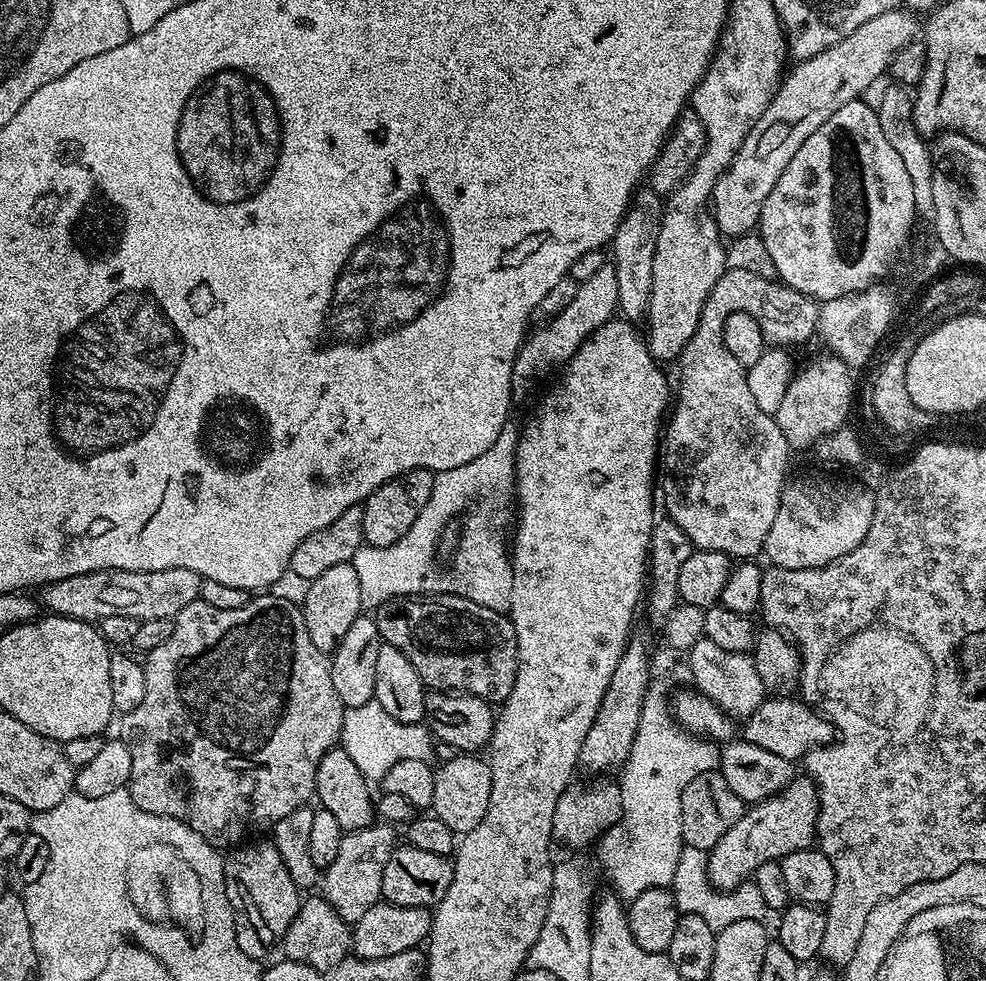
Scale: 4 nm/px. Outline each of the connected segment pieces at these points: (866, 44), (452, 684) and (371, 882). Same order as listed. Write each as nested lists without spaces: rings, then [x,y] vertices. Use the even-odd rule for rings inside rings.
[[[908,10],[878,14],[878,18],[870,18],[865,24],[858,26],[858,30],[843,36],[834,46],[814,54],[809,60],[799,61],[795,65],[797,68],[793,72],[791,69],[781,79],[770,106],[766,106],[766,110],[754,122],[750,134],[746,134],[738,154],[732,159],[732,164],[721,174],[712,191],[710,204],[714,209],[714,219],[725,237],[744,236],[759,225],[762,206],[766,198],[770,198],[770,190],[774,190],[778,178],[782,178],[782,170],[790,166],[790,158],[794,158],[794,154],[802,150],[802,142],[806,142],[806,138],[810,138],[810,134],[814,134],[814,130],[818,130],[818,126],[822,126],[822,122],[826,122],[830,114],[837,112],[843,104],[863,97],[866,86],[870,86],[874,78],[885,75],[892,59],[904,47],[907,49],[915,36],[917,39],[918,24],[916,28],[916,20],[911,15],[915,16]]]
[[[428,594],[393,596],[391,600],[383,600],[374,612],[386,610],[390,618],[406,622],[410,642],[404,646],[402,654],[410,658],[414,670],[418,670],[422,682],[429,689],[468,692],[489,702],[503,702],[510,694],[510,690],[514,690],[518,670],[518,646],[511,619],[505,613],[495,612],[493,608],[482,606],[465,596],[443,595],[436,596],[433,600]]]
[[[374,822],[368,828],[345,834],[342,846],[338,846],[338,858],[323,869],[322,895],[350,926],[355,926],[358,918],[362,918],[370,906],[381,903],[382,870],[386,870],[386,862],[397,843],[395,831],[397,829],[391,823]]]

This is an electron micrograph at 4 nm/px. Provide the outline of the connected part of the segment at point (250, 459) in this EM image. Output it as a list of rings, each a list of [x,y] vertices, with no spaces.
[[[216,396],[216,400],[204,408],[198,442],[208,464],[220,468],[220,472],[232,472],[232,476],[244,476],[244,472],[252,472],[252,468],[268,456],[268,448],[272,448],[272,428],[268,428],[268,416],[264,416],[248,396]]]

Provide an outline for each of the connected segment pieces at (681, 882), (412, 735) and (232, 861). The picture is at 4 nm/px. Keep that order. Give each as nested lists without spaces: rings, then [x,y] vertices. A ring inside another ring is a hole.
[[[685,844],[678,854],[678,866],[674,869],[670,891],[681,913],[689,912],[698,914],[698,918],[706,918],[706,922],[714,930],[730,926],[730,922],[765,919],[766,909],[762,902],[762,894],[758,894],[756,883],[745,882],[729,892],[713,888],[708,881],[708,853],[694,850],[694,846],[689,844]]]
[[[372,699],[368,704],[345,711],[344,725],[340,731],[339,743],[354,758],[354,766],[362,770],[369,781],[379,781],[390,770],[390,766],[398,762],[406,762],[408,758],[431,761],[434,737],[423,723],[403,724],[398,718],[390,718],[378,701]]]
[[[247,844],[233,847],[224,861],[228,901],[238,913],[243,927],[244,924],[248,927],[249,934],[258,943],[279,945],[298,914],[302,892],[296,887],[294,878],[290,878],[290,870],[286,870],[286,862],[282,862],[282,854],[278,854],[275,844]]]

